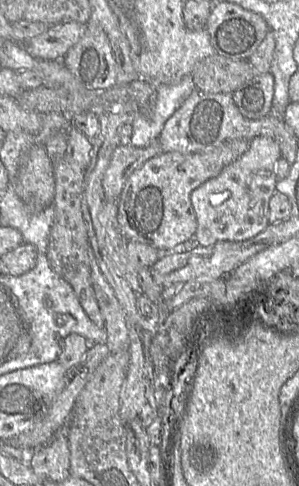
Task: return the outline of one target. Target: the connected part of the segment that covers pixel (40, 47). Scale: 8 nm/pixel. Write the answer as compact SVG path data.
M76 21L62 22L52 25L46 32L23 45L37 59L61 60L84 35L86 28L86 24Z

